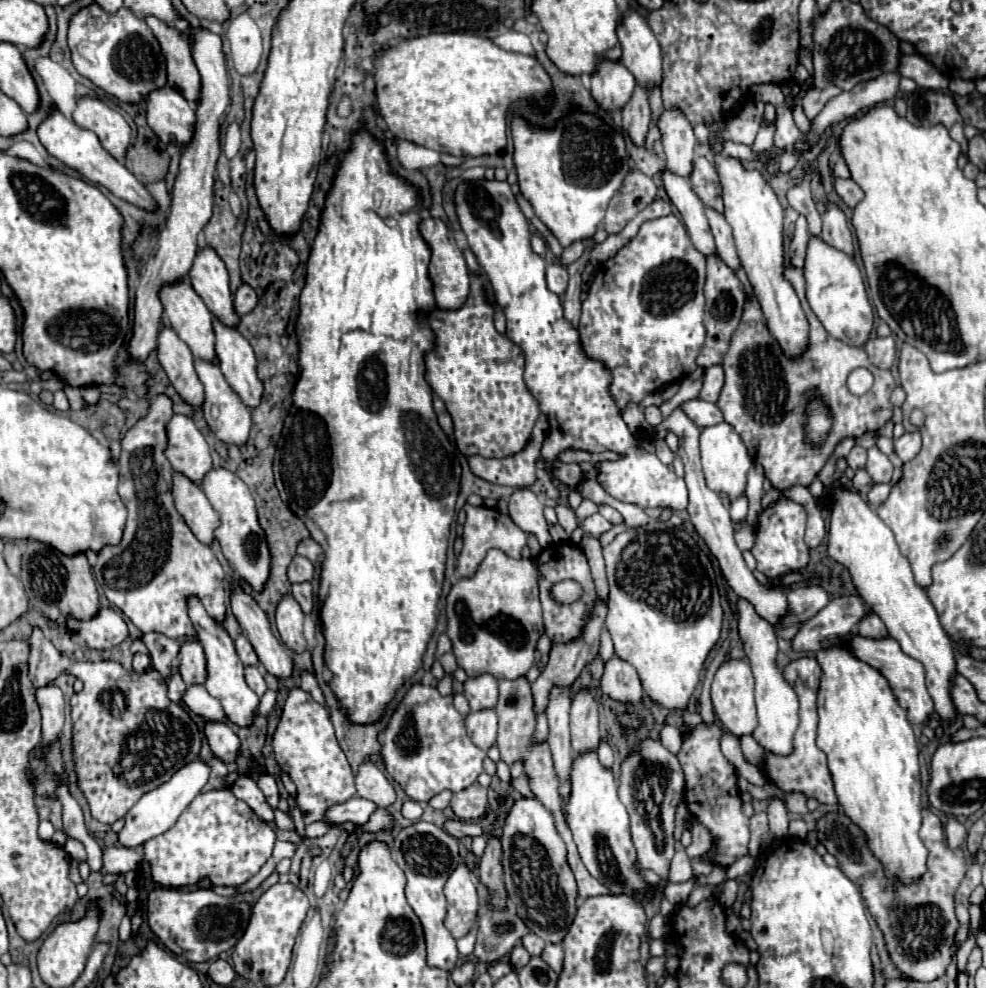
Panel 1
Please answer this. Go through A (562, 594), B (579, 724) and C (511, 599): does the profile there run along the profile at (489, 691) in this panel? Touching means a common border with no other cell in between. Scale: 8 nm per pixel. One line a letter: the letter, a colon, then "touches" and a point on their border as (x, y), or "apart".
A: apart
B: apart
C: touches (482, 674)

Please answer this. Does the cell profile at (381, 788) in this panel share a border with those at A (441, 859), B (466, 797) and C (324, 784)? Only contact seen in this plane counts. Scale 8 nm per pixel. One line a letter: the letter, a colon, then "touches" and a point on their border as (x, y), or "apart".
A: apart
B: apart
C: touches (355, 784)

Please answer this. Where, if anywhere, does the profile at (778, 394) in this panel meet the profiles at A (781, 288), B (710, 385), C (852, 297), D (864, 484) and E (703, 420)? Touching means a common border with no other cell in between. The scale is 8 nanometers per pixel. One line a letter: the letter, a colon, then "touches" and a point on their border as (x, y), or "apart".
A: touches (802, 310)
B: touches (723, 382)
C: touches (820, 320)
D: apart
E: touches (720, 410)

